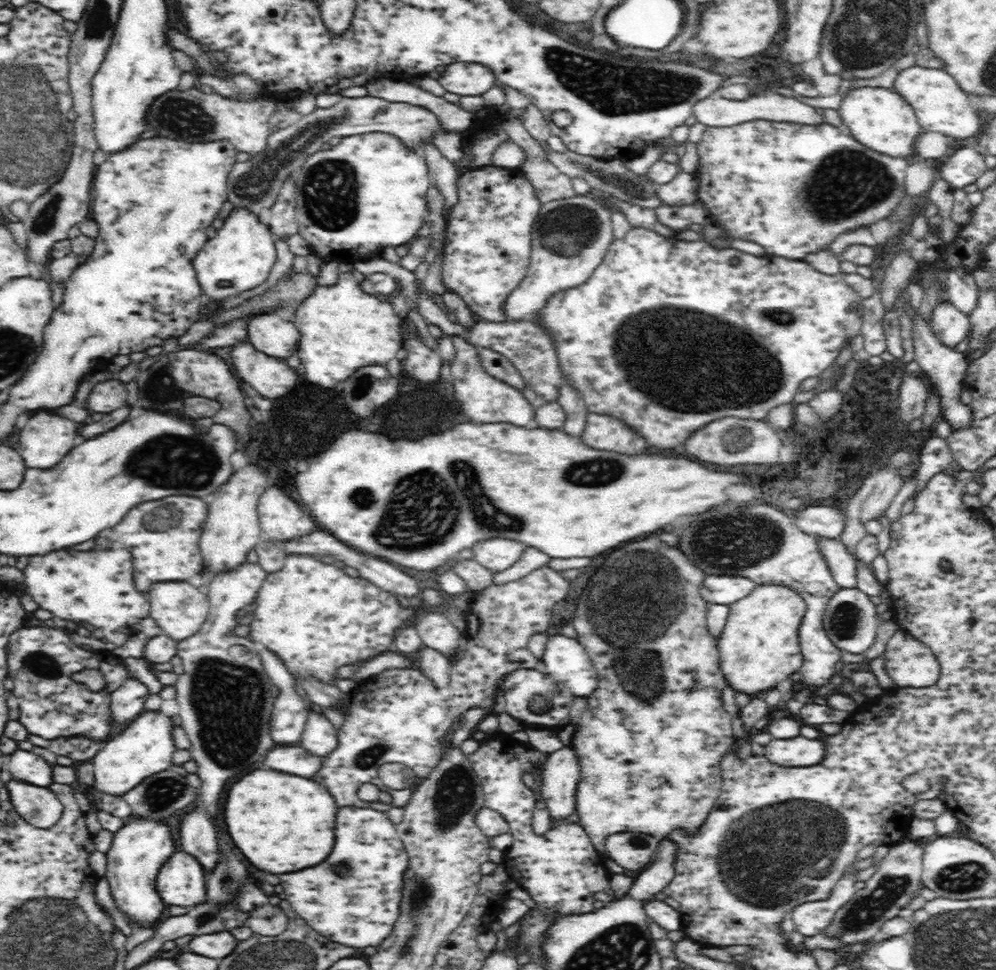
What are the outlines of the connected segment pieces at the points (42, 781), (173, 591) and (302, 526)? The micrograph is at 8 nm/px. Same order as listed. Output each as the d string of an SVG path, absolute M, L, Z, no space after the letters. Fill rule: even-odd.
M18 750L9 756L3 769L12 774L12 780L32 784L32 786L49 788L54 783L52 766L32 752Z
M159 582L152 585L145 593L150 606L150 617L162 629L170 640L185 641L196 634L209 612L209 601L205 594L197 589L197 583L189 582Z
M270 487L258 502L259 529L276 544L293 544L294 541L313 537L320 527L311 515L306 516L298 503L278 487Z

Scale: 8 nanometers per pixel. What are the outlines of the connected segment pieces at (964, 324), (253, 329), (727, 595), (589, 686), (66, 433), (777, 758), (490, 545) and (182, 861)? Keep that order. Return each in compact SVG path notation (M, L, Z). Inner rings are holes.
M946 298L934 306L930 314L930 324L934 334L952 348L964 340L972 325L969 315Z
M276 314L253 318L249 326L249 341L256 350L274 359L296 356L300 338L298 327Z
M708 574L700 587L702 597L709 604L732 605L751 594L757 583L745 575L728 576L728 574Z
M562 634L549 637L542 670L568 688L574 697L592 694L598 684L598 672L588 652L576 640Z
M38 412L22 422L16 450L20 453L27 469L51 470L54 466L58 466L79 443L80 430L81 425L77 422L58 417L52 412Z
M794 738L794 740L774 739L764 746L765 755L779 766L816 766L828 757L828 746L821 738Z
M489 538L471 546L472 559L483 567L500 572L510 568L527 549L523 542L506 538Z
M176 851L157 876L157 889L170 906L198 906L206 900L206 874L196 858Z

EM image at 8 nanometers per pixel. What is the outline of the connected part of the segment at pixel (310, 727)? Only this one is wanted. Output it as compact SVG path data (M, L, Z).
M309 711L298 746L323 759L338 748L337 732L338 730L324 714Z

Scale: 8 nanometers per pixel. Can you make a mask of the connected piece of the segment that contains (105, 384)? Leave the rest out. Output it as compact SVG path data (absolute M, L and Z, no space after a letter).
M110 379L99 382L88 397L88 410L96 414L109 415L110 412L124 406L128 392L124 383Z

